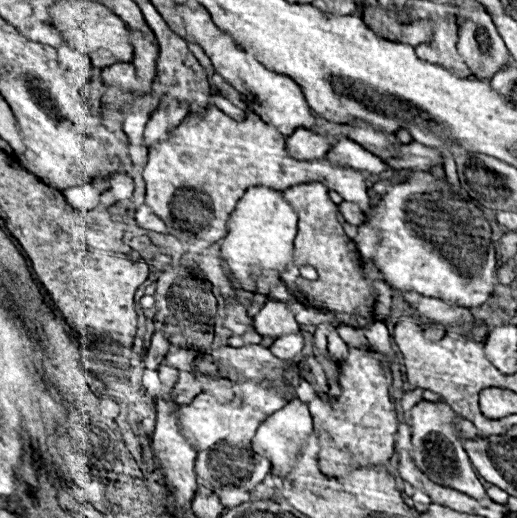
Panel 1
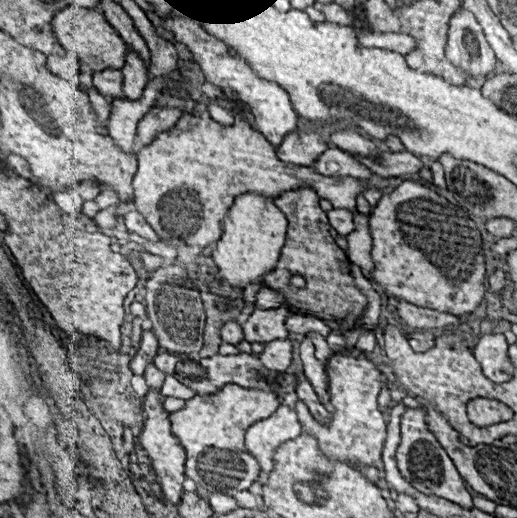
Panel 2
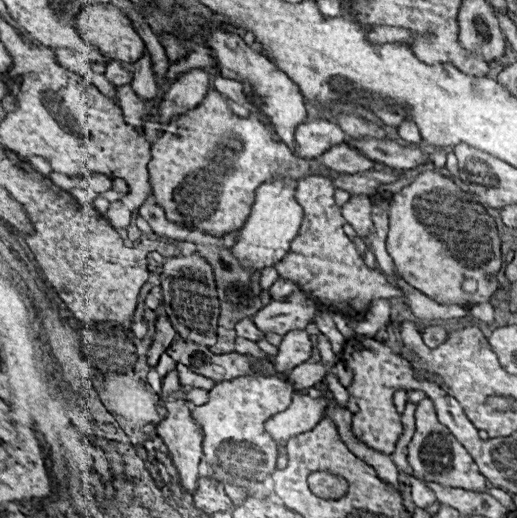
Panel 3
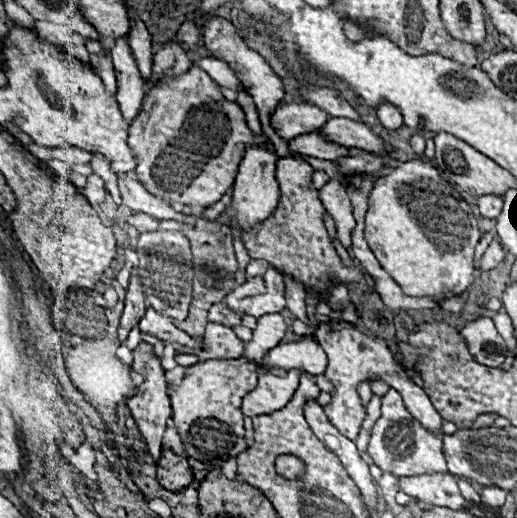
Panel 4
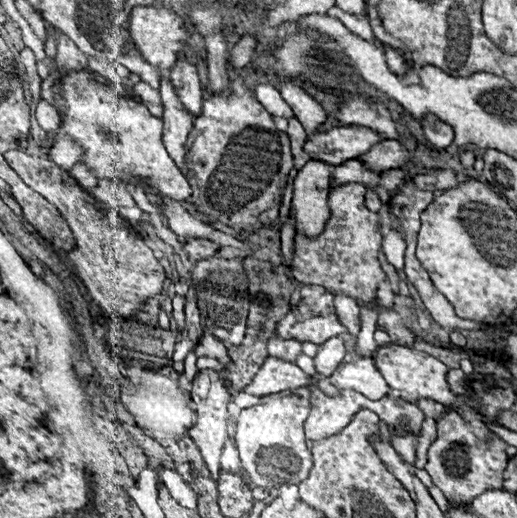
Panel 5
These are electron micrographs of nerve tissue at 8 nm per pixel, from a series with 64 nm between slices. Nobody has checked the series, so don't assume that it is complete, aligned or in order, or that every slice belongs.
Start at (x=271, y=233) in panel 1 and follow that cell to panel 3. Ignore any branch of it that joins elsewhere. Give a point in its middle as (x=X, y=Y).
(x=276, y=219)

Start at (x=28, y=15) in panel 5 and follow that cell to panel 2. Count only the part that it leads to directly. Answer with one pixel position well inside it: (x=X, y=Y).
(x=47, y=119)

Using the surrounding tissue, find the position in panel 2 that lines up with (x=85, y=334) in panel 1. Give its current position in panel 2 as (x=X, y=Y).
(x=73, y=340)

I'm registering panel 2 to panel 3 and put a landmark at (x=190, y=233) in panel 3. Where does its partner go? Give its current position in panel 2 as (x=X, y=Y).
(x=176, y=239)

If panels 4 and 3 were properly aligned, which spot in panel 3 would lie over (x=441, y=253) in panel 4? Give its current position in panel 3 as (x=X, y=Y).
(x=467, y=262)

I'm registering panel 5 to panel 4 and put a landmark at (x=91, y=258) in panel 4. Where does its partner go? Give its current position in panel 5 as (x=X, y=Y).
(x=145, y=290)

